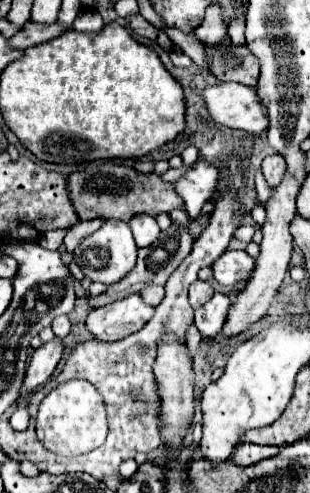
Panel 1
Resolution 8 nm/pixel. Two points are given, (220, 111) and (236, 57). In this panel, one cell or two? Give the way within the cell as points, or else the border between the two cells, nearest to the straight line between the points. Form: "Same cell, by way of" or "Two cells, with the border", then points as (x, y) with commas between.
Two cells, with the border (214, 82), (238, 82), (239, 84), (248, 87), (256, 87)

